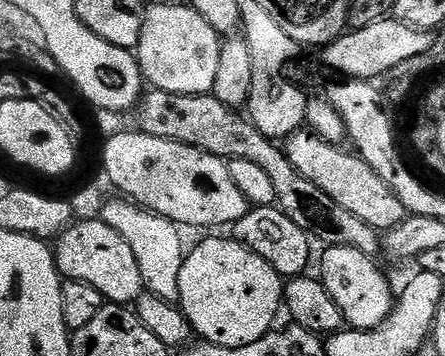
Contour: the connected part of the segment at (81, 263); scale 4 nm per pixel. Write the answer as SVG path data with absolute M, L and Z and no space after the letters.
M99 219L81 221L69 226L55 241L55 260L57 271L66 281L91 283L95 291L104 295L106 302L132 306L145 289L143 275L139 275L139 263L132 253L127 239L115 231L115 227L107 227Z

